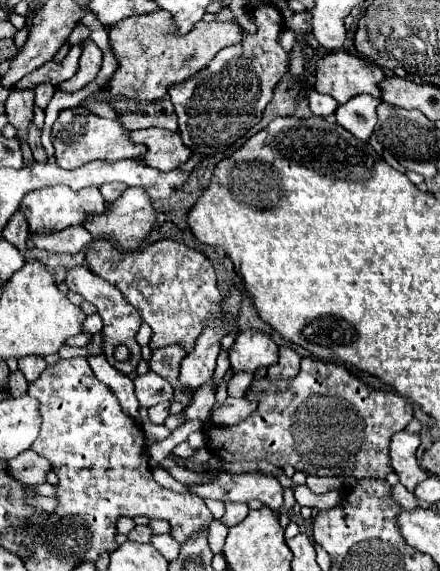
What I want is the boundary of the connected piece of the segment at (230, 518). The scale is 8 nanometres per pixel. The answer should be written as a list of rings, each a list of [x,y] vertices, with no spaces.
[[[227,502],[227,510],[225,510],[225,516],[223,516],[221,520],[223,520],[227,526],[235,526],[235,524],[239,524],[239,522],[247,516],[247,510],[249,510],[247,504]]]

